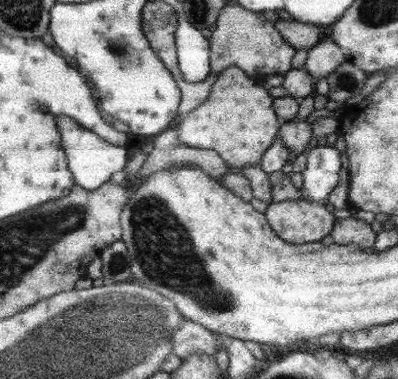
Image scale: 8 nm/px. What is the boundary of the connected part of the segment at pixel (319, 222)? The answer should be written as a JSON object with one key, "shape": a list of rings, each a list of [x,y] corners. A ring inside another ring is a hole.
{"shape":[[[306,197],[272,202],[264,215],[278,237],[296,245],[319,242],[332,231],[337,220],[324,203]]]}

